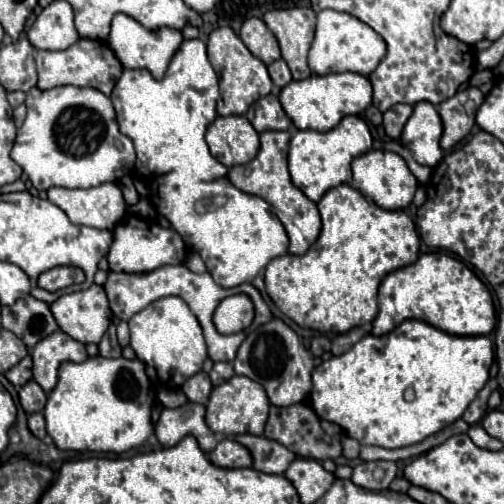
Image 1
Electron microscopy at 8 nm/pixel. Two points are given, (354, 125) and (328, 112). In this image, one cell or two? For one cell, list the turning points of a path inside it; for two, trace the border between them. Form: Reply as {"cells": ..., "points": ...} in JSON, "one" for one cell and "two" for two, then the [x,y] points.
{"cells":"two","points":[[294,130],[328,132],[328,130],[335,128],[342,121],[342,118],[346,116],[363,115]]}

